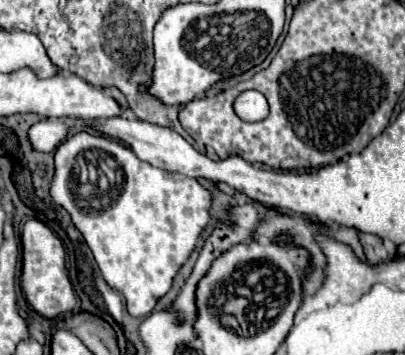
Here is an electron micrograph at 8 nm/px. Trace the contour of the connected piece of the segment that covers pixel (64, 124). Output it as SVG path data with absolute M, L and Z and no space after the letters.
M46 119L30 129L30 141L34 149L38 151L54 151L54 147L66 137L68 131L68 121L66 119Z

